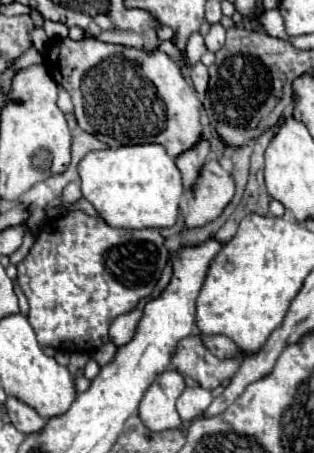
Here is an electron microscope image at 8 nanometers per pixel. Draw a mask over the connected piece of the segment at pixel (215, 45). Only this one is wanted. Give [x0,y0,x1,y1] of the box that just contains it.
[207,24,225,52]

